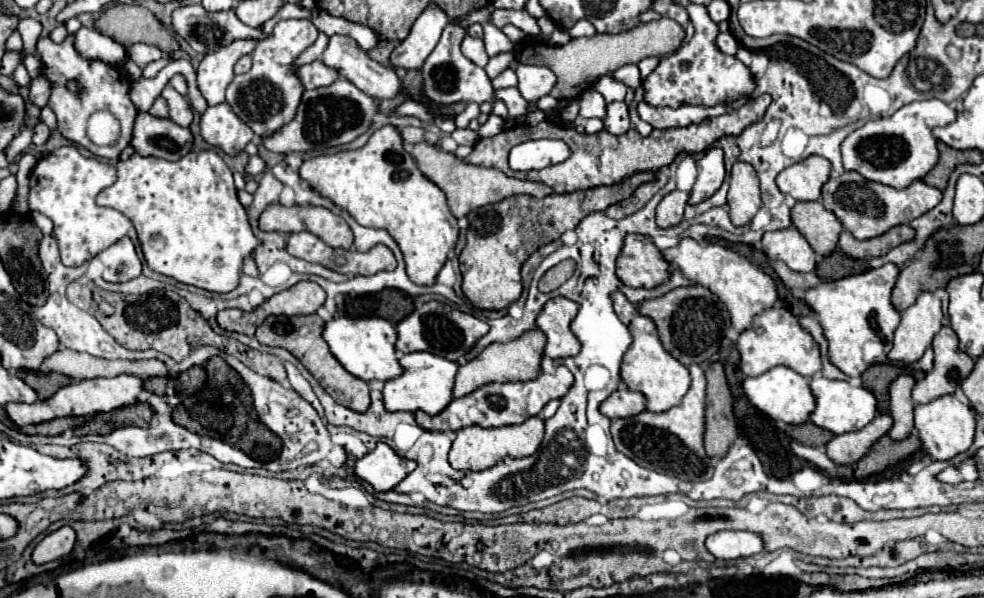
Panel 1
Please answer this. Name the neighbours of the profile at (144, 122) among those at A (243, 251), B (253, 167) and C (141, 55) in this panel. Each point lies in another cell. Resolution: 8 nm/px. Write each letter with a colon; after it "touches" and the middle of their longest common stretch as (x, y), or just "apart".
A: touches (163, 158)
B: apart
C: apart

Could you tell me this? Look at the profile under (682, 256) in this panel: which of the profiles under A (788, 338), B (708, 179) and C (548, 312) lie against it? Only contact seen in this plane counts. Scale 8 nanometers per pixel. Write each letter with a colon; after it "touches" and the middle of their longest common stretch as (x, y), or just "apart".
A: touches (757, 314)
B: apart
C: apart

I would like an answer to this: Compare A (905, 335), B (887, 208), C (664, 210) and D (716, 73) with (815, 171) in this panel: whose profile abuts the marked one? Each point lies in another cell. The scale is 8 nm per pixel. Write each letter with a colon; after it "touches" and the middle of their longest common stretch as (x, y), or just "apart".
A: apart
B: touches (822, 186)
C: apart
D: apart

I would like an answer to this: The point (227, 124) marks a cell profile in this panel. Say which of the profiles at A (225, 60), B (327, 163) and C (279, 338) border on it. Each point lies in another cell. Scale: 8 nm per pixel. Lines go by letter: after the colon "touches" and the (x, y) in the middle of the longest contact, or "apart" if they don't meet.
A: touches (216, 104)
B: apart
C: apart

